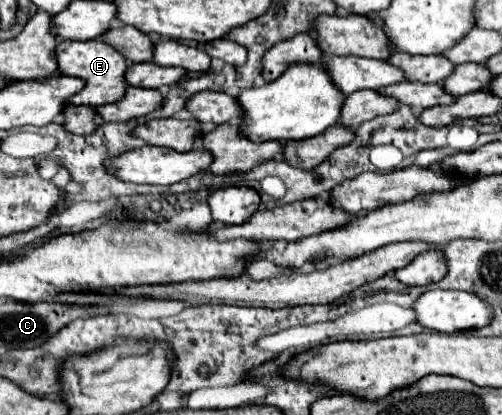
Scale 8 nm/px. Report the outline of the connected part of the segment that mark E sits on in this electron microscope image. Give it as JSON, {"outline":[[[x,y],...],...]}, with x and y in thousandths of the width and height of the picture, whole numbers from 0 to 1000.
{"outline":[[[122,96],[110,116],[114,130],[114,159],[118,173],[129,183],[149,183],[169,198],[169,212],[137,236],[137,251],[169,251],[169,255],[201,255],[221,251],[245,236],[253,198],[249,198],[249,169],[253,145],[217,106],[205,96],[173,96],[173,101],[145,101],[145,96]]]}

